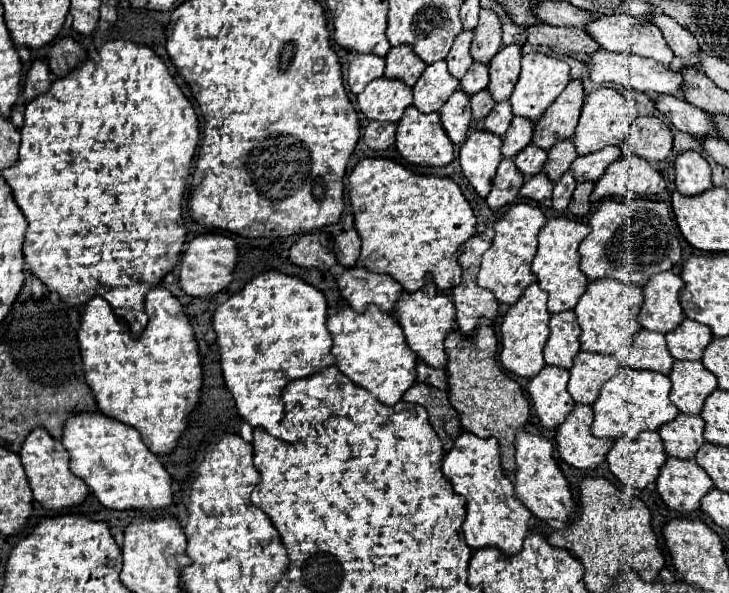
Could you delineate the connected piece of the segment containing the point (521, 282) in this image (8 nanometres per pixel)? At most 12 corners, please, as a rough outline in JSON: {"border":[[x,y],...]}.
{"border":[[511,205],[495,223],[477,283],[517,303],[537,281],[531,261],[545,215]]}

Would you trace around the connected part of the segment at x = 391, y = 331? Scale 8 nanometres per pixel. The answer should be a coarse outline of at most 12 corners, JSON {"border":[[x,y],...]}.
{"border":[[391,315],[329,317],[339,371],[383,405],[415,385],[417,355]]}

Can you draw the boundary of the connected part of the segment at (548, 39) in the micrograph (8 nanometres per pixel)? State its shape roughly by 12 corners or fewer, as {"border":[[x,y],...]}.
{"border":[[531,25],[531,45],[569,57],[601,47],[579,27]]}

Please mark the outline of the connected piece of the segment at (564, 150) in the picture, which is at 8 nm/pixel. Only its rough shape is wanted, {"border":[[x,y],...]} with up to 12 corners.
{"border":[[571,139],[547,151],[543,173],[557,183],[577,157]]}

